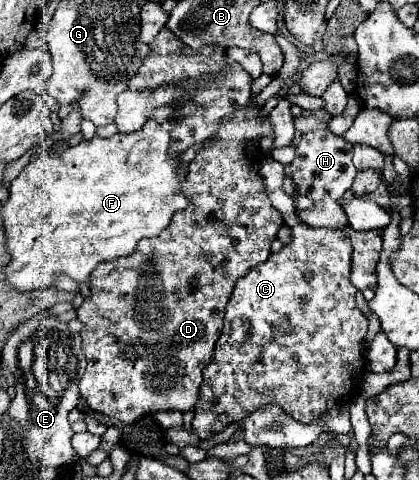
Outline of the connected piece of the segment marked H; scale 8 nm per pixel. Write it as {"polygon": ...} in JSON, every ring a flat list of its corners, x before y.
{"polygon":[[315,129,305,133,301,137,301,143,297,145,297,153,291,163,297,195,305,195,311,201,323,201,323,199,339,201,345,195,345,191,351,189,353,179,357,175,357,169,351,159,353,159,353,145,347,143,343,137,331,133,329,129]]}

